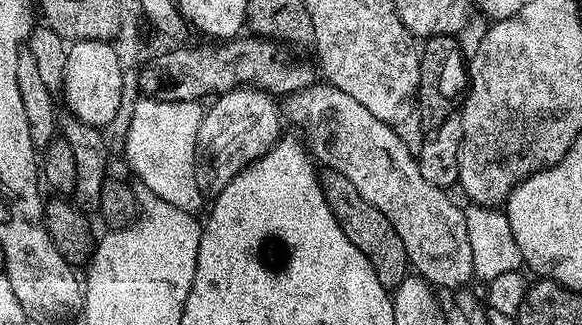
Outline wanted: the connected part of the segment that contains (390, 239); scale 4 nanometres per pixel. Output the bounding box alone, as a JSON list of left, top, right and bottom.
[319,168,409,291]

